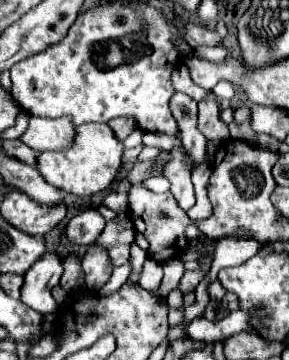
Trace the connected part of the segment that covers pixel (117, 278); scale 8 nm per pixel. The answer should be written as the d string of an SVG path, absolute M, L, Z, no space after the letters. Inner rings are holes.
M124 264L124 266L114 268L112 278L106 282L106 286L104 286L104 288L100 288L100 292L102 292L102 294L110 294L110 292L118 290L118 288L120 288L120 286L122 286L122 284L128 280L130 272L132 272L132 266L130 266L130 264Z

